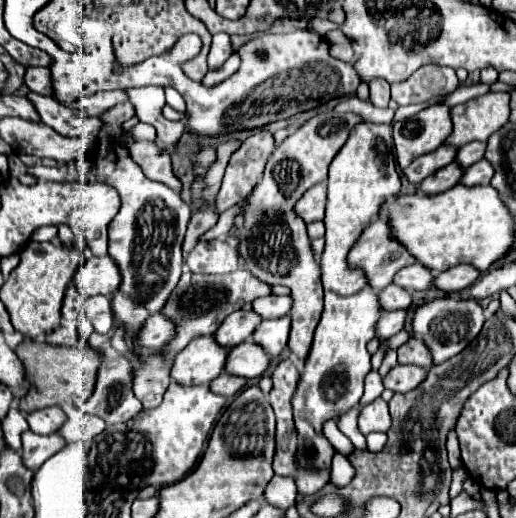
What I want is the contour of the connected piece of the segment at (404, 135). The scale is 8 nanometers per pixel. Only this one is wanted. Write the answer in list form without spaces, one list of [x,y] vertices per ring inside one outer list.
[[[436,105],[418,115],[394,123],[394,145],[400,169],[406,169],[416,157],[438,149],[452,133],[450,105]]]

